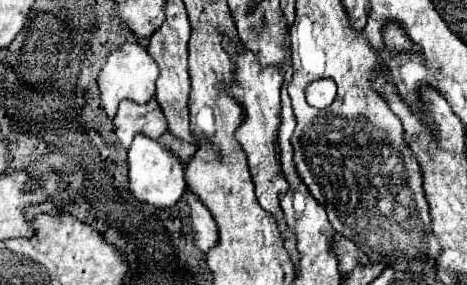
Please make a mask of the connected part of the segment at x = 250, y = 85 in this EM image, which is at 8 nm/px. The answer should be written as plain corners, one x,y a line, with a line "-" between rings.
242,45
238,49
240,49
240,55
234,57
234,61
236,61
236,81
234,81
234,85
230,85
228,93
234,95
246,107
246,121
238,129
236,139
242,145
242,149
246,151
252,181
256,185
258,203
262,205
262,209
270,211
276,217
276,221
282,229
282,235
286,237
286,249
288,249
288,253
292,257
292,263
294,263
294,261
298,261
298,249
294,249
294,235
290,233
288,225
286,225
286,219
284,219
284,213
282,213
282,207
278,203
278,193
288,189
288,183
286,183
286,177
282,173
280,161
276,159
276,139
278,139
278,127
280,127
282,69
270,69
270,67
262,69
258,65
258,61
254,61
254,53
242,49

